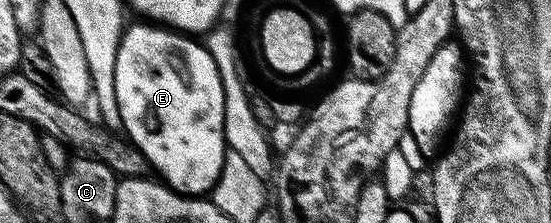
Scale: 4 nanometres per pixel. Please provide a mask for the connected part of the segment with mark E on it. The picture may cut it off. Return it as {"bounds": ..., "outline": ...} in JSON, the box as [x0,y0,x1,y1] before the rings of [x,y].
{"bounds":[113,24,228,196],"outline":[[[158,24],[142,25],[146,26],[127,25],[118,42],[113,75],[118,122],[126,129],[125,137],[138,147],[147,163],[162,173],[160,178],[165,185],[187,196],[205,195],[218,182],[228,149],[224,136],[224,88],[218,62],[212,60],[201,41],[185,33]]]}

